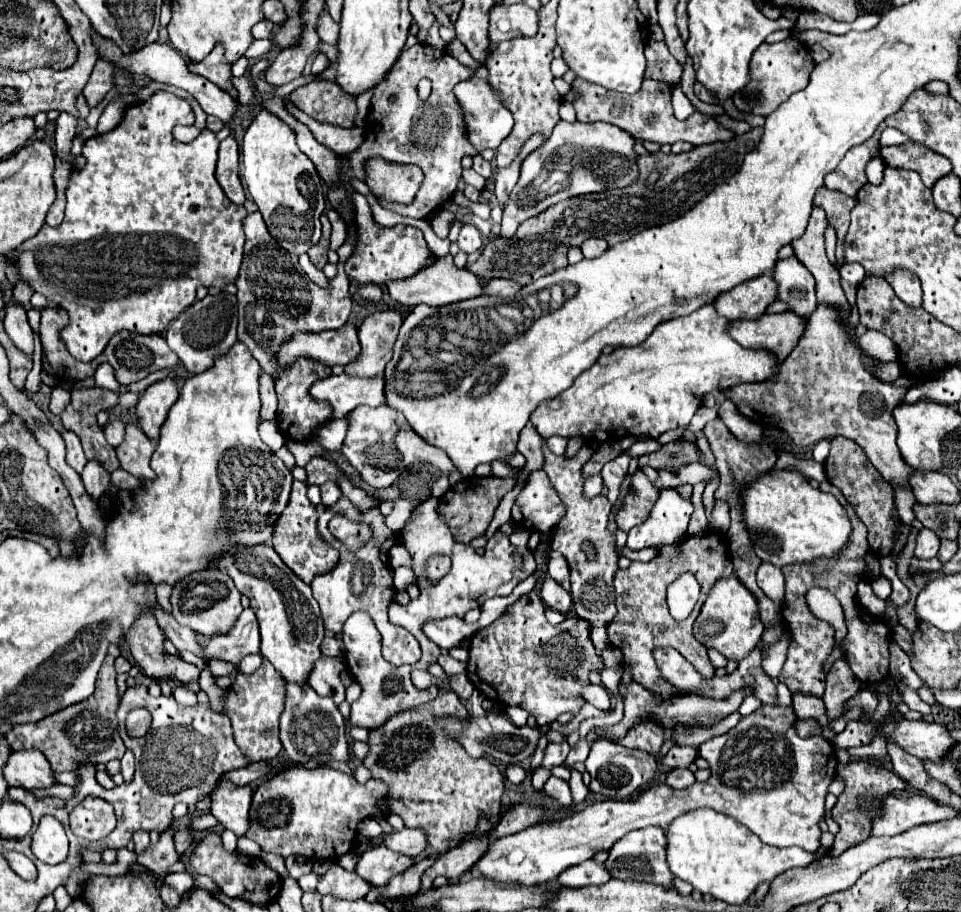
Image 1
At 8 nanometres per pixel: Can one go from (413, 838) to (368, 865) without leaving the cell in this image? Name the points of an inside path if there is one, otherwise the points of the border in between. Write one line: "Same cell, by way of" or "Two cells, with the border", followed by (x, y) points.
Two cells, with the border (383, 844), (392, 851), (400, 852), (404, 855), (414, 858)

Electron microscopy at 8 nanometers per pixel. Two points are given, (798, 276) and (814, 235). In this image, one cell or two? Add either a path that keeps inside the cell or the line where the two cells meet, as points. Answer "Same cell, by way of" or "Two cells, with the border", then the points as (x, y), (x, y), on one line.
Two cells, with the border (795, 256), (800, 263), (806, 266), (806, 269), (810, 271), (811, 276), (815, 279), (815, 292), (819, 304)

